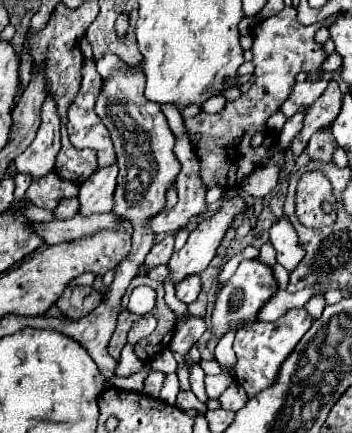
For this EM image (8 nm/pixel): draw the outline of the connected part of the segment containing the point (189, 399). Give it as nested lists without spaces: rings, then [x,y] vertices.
[[[191,390],[179,391],[177,406],[184,411],[190,410],[190,407],[196,408],[196,411],[200,412],[202,415],[205,415],[207,412],[206,405],[200,402]]]

